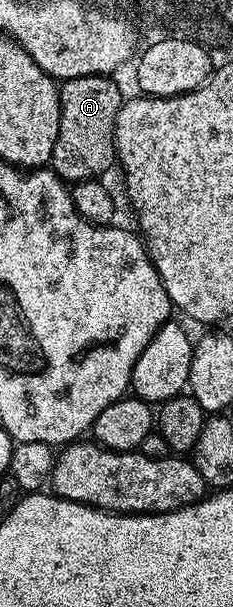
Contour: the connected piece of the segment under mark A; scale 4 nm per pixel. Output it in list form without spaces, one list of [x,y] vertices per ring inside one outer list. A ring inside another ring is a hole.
[[[111,75],[83,76],[70,78],[60,84],[60,125],[58,126],[58,142],[54,142],[51,171],[65,182],[78,180],[94,180],[99,178],[107,168],[117,163],[116,158],[116,119],[122,103],[120,88]]]

